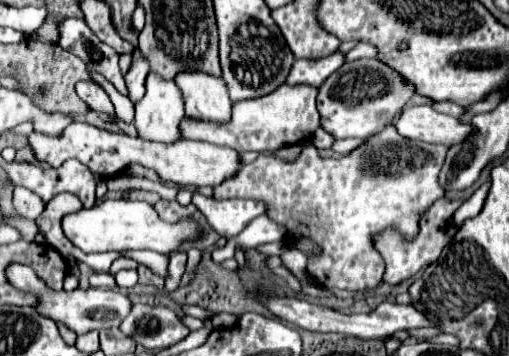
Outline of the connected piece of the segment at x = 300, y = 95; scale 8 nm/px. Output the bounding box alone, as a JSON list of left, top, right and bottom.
[179,86,319,152]

